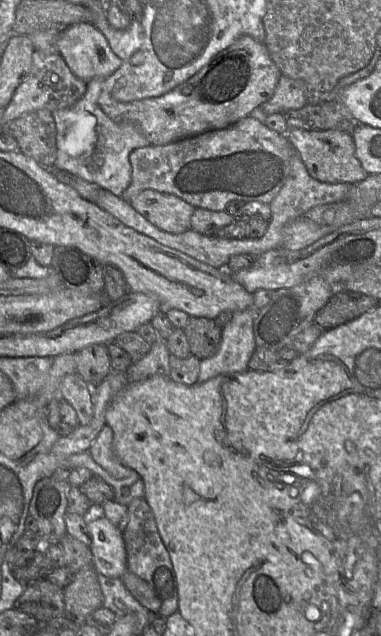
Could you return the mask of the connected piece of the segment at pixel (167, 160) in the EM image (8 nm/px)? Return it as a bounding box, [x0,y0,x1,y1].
[121,116,295,211]

